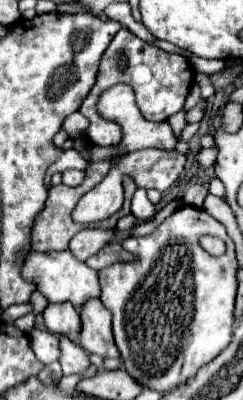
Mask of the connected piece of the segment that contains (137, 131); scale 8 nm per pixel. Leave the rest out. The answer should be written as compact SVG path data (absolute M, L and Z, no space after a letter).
M118 83L110 89L106 89L102 93L102 97L98 99L98 113L100 117L108 119L108 121L120 121L120 127L122 127L123 137L122 141L114 147L88 147L82 151L82 157L86 161L106 161L106 159L114 159L118 153L130 153L130 151L138 151L138 149L174 149L176 147L176 137L174 137L174 131L172 127L164 121L164 123L150 123L142 117L142 113L138 111L138 107L135 101L135 94L126 83Z

